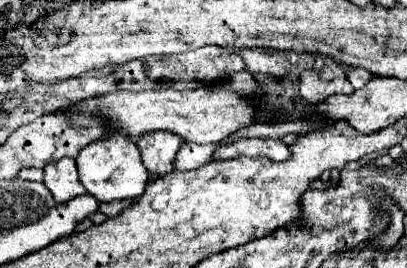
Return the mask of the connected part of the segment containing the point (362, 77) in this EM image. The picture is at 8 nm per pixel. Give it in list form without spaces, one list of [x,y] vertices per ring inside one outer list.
[[[348,69],[348,71],[346,71],[346,77],[348,77],[348,81],[354,85],[354,89],[364,87],[364,83],[368,83],[368,81],[372,79],[366,71],[360,71],[360,69]]]

